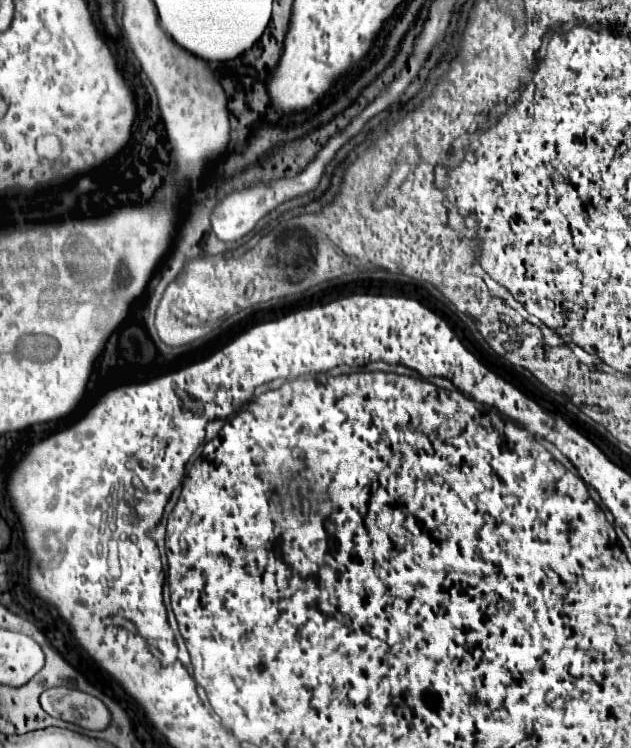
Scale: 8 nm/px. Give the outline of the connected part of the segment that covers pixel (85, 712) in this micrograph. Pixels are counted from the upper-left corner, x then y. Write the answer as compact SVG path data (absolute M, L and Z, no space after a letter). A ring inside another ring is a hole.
M68 687L46 689L40 695L40 705L48 715L80 725L90 731L104 729L110 723L108 707L100 699L78 689Z

